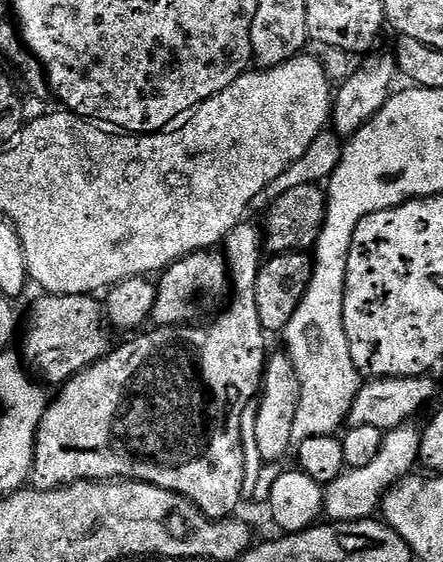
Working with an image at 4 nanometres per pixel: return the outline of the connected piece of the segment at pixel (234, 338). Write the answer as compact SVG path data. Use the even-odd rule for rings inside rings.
M249 221L240 222L224 238L221 249L233 291L227 310L225 307L210 323L183 328L155 327L152 333L140 332L131 346L119 345L116 349L114 346L96 365L63 382L56 392L60 393L44 410L35 433L29 472L34 488L59 489L74 481L143 481L186 498L204 517L227 519L234 514L231 512L244 496L245 465L239 443L243 400L247 393L252 399L260 396L269 356L269 337L261 327L256 303L256 279L263 262L260 228L258 231Z

